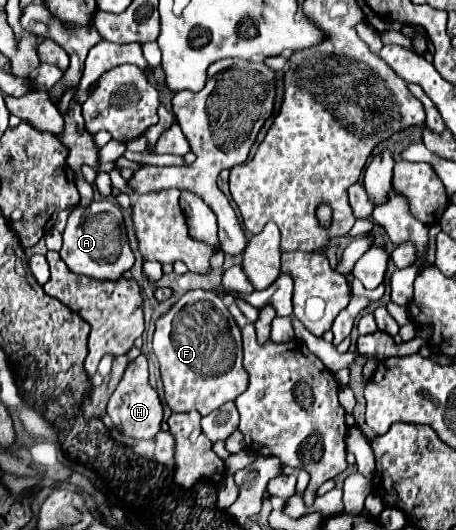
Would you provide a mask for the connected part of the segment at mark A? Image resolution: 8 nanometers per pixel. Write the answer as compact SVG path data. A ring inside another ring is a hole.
M94 200L88 206L74 206L68 214L60 258L74 274L92 276L98 280L116 280L134 264L134 254L128 244L126 226L120 206L110 200Z

